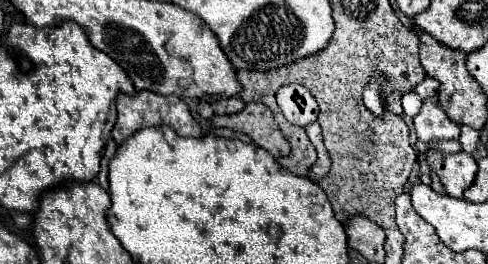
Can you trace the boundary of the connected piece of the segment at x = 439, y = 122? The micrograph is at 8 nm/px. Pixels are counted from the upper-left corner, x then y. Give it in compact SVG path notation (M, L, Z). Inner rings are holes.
M436 97L424 99L424 105L418 113L418 119L414 119L414 129L418 139L424 143L440 141L440 139L458 139L460 129L454 125L444 111L436 105Z

